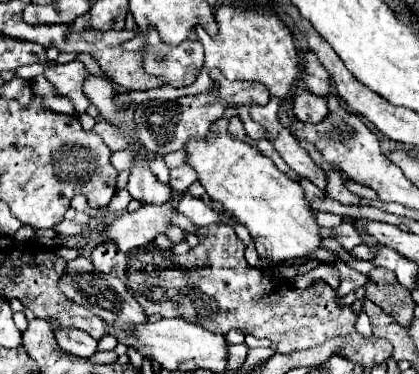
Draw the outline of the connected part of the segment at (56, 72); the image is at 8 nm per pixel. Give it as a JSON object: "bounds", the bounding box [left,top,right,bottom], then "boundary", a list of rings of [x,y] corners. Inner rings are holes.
{"bounds":[44,61,90,113],"boundary":[[[80,61],[46,67],[44,77],[54,85],[56,97],[66,97],[78,113],[86,111],[90,101],[86,101],[86,97],[82,93],[82,81],[86,77],[86,69]]]}

